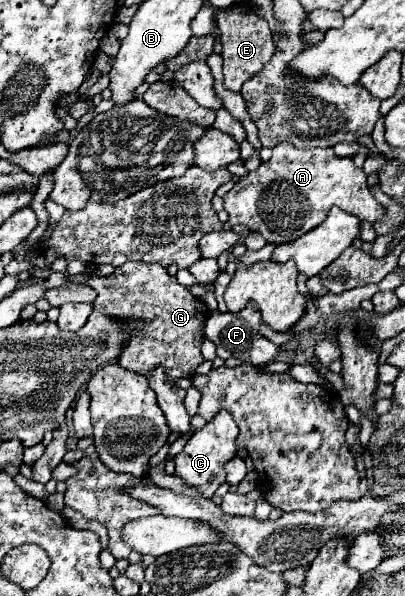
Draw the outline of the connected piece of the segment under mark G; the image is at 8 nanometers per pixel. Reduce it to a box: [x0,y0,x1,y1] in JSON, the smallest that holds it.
[86,262,206,380]

